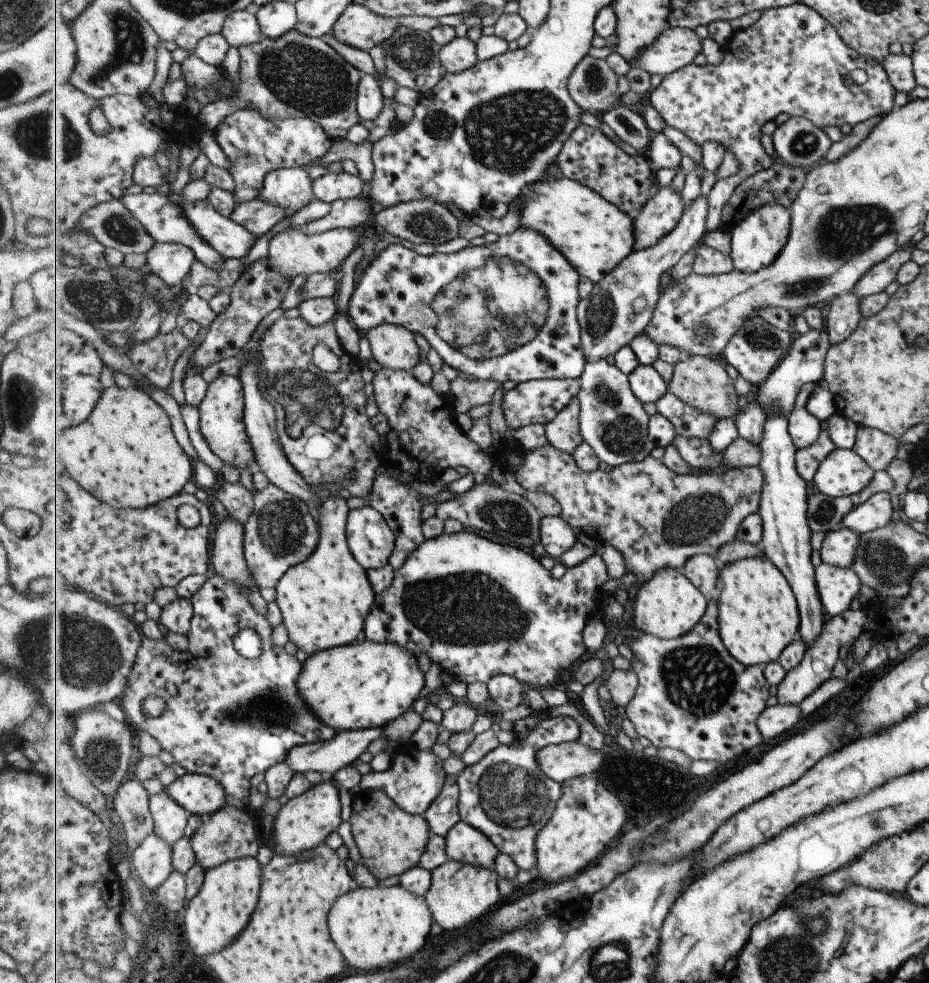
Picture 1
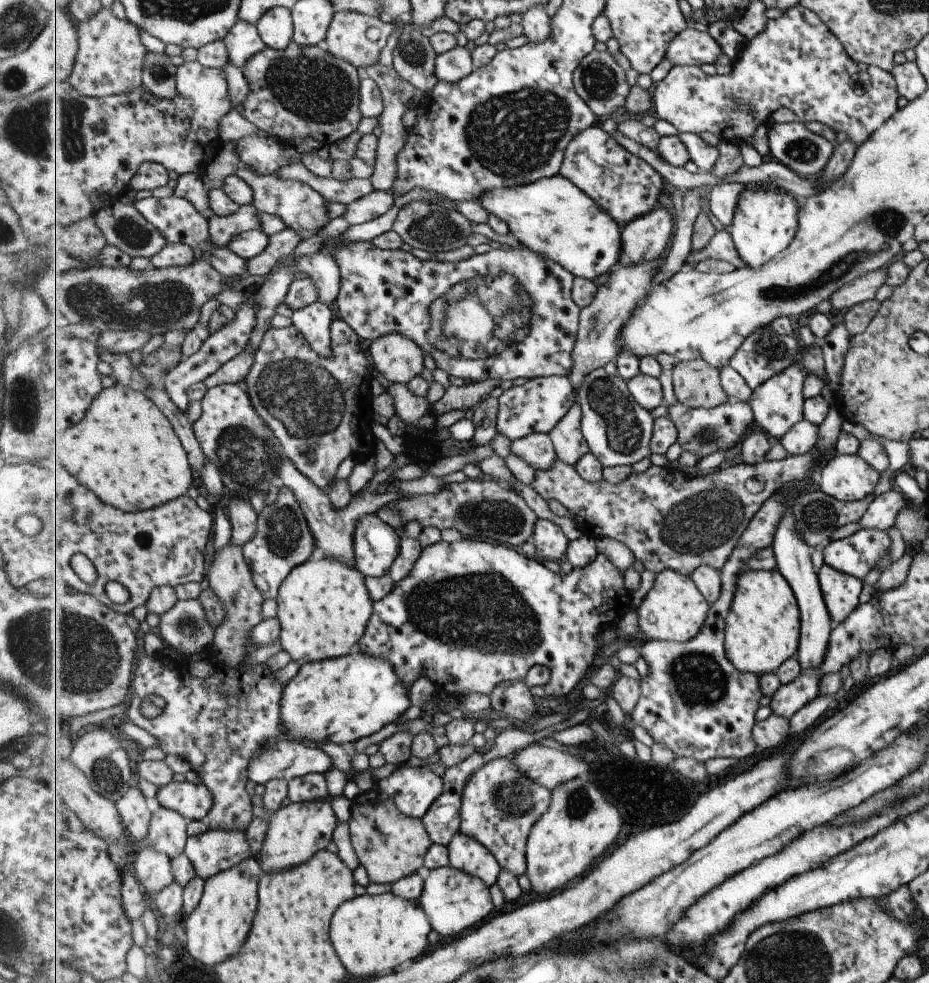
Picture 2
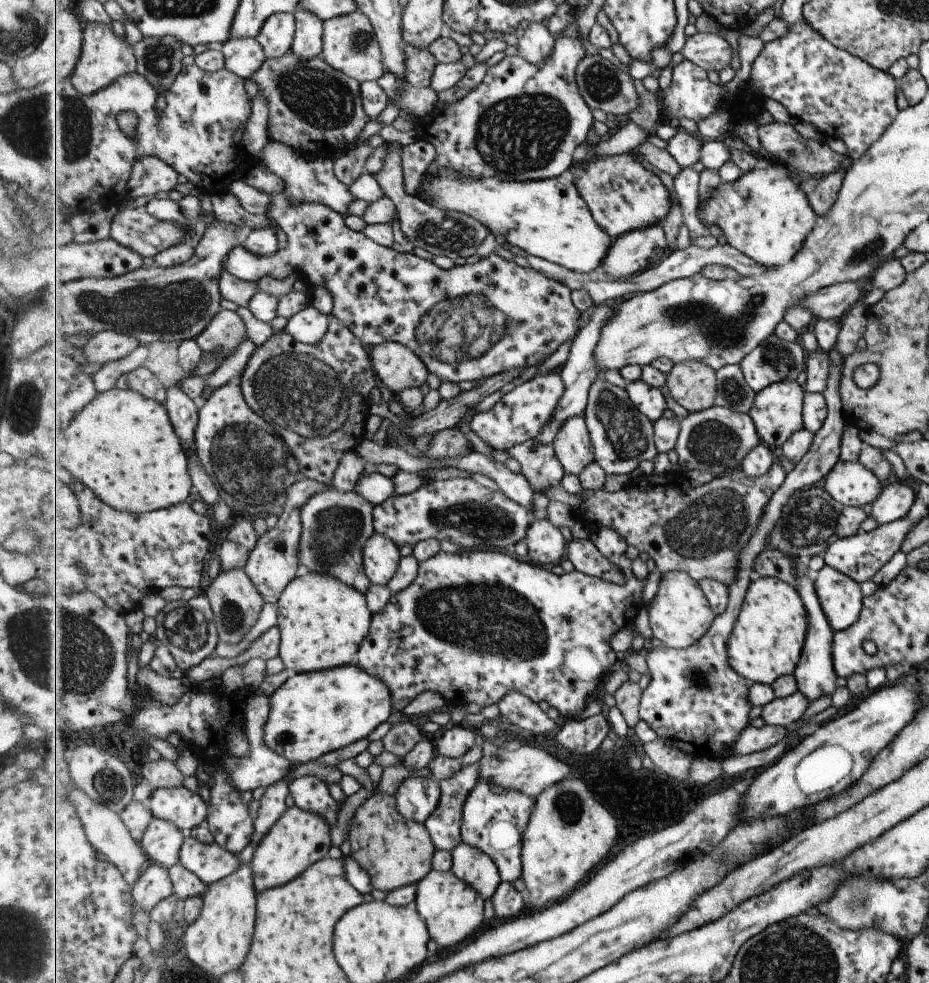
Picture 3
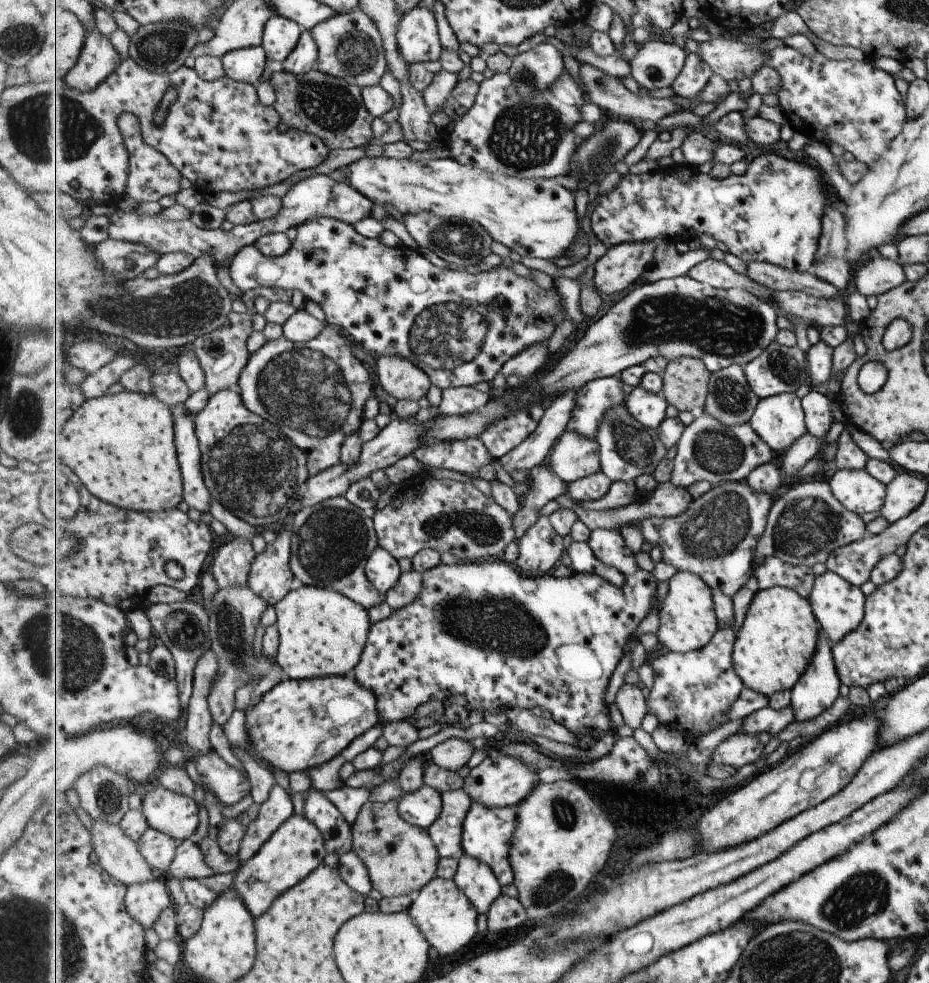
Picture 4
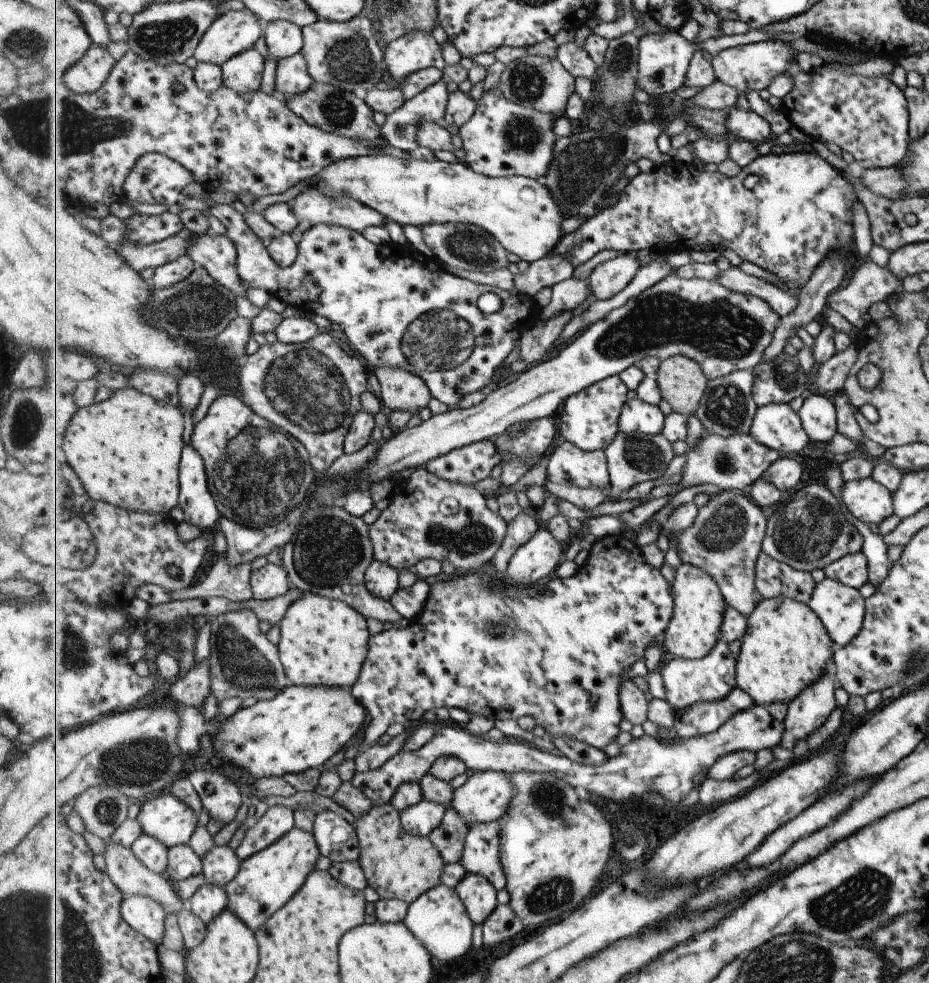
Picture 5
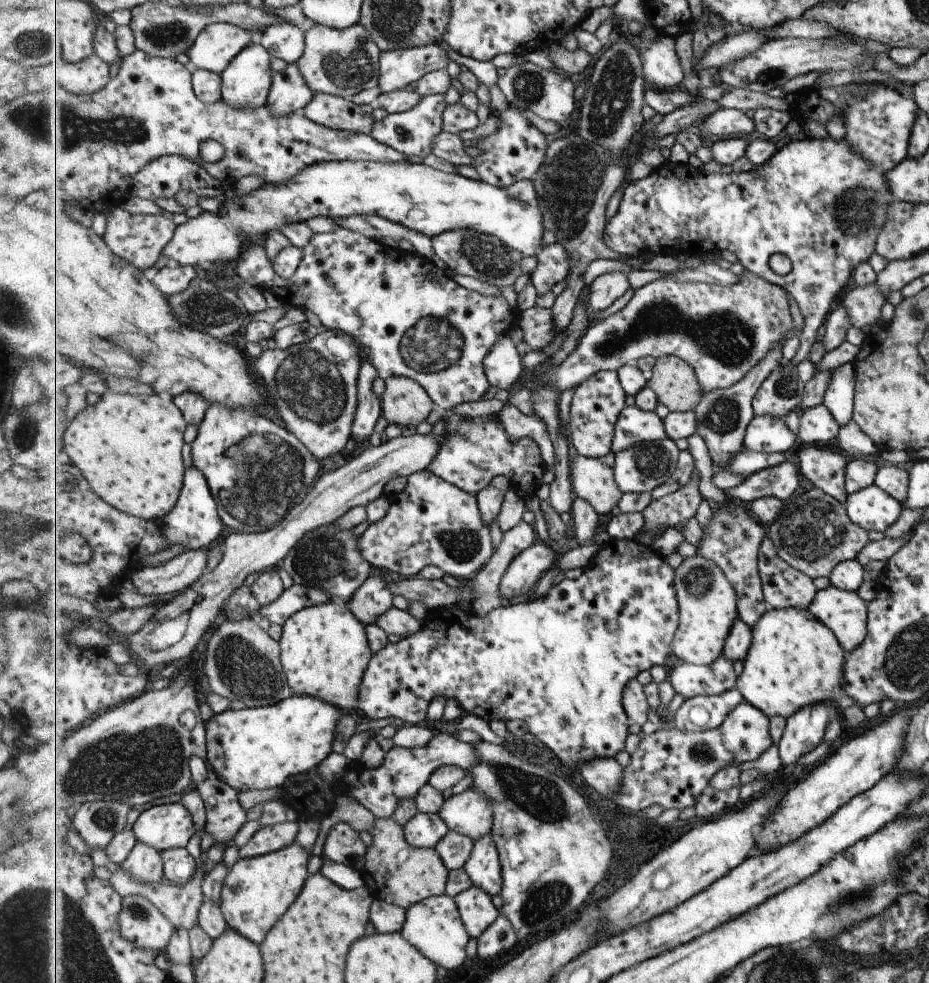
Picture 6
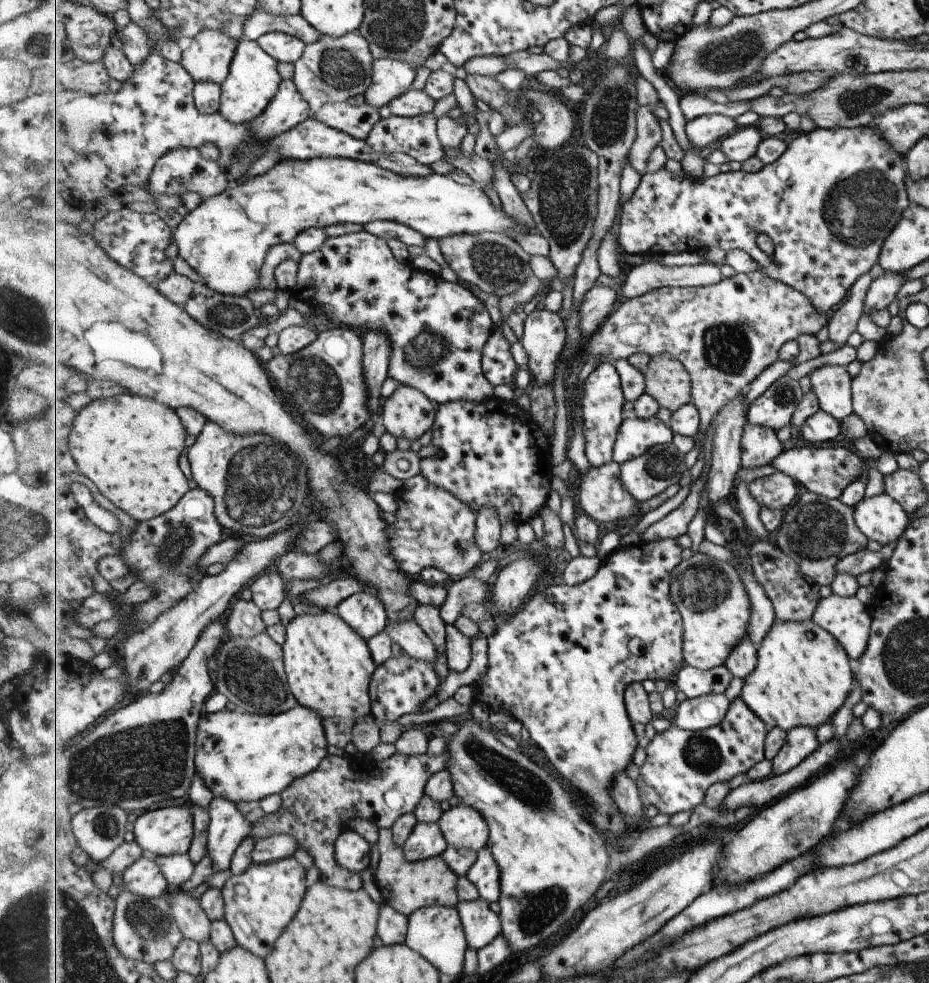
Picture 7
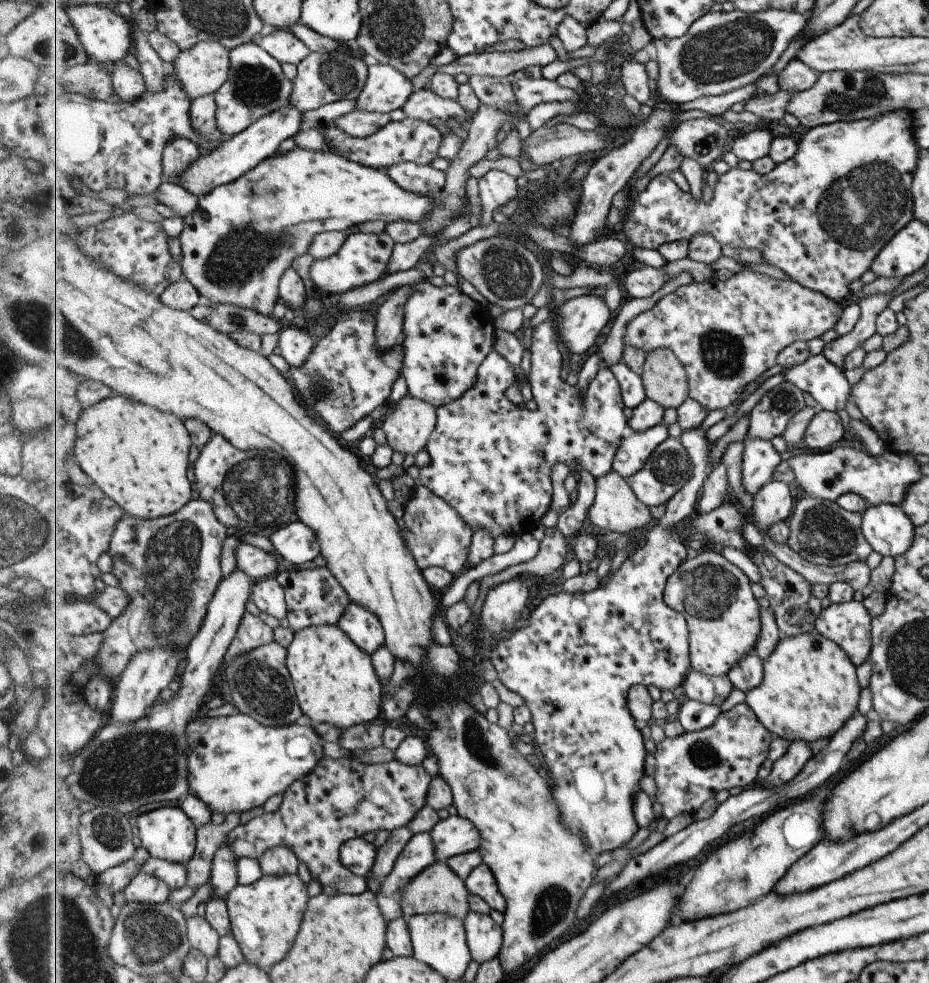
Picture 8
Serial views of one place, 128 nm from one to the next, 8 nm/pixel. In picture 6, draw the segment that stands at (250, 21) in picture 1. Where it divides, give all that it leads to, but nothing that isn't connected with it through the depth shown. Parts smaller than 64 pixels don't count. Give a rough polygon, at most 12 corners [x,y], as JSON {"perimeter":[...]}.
{"perimeter":[[253,44],[222,73],[233,107],[268,104],[271,54]]}

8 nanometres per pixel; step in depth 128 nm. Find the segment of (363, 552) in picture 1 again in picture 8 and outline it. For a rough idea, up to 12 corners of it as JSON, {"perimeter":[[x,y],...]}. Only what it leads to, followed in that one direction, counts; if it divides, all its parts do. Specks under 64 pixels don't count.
{"perimeter":[[354,601],[338,626],[368,654],[386,644],[379,616]]}

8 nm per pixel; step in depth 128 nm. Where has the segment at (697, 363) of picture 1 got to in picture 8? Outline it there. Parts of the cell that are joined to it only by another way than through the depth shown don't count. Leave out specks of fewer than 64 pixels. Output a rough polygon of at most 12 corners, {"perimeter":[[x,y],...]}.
{"perimeter":[[669,348],[648,354],[646,396],[678,410],[690,398],[688,372]]}

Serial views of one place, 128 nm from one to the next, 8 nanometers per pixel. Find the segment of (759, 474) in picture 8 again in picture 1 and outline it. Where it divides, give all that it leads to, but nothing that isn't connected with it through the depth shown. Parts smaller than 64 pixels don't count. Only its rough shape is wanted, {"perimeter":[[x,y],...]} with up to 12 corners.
{"perimeter":[[825,331],[796,335],[752,396],[767,416],[793,414],[801,388],[822,378]]}

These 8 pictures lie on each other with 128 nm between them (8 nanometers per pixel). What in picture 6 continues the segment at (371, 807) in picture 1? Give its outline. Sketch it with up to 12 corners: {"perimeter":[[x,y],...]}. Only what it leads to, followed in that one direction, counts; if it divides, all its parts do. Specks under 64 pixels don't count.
{"perimeter":[[394,816],[376,818],[367,888],[407,910],[445,895],[450,874]]}

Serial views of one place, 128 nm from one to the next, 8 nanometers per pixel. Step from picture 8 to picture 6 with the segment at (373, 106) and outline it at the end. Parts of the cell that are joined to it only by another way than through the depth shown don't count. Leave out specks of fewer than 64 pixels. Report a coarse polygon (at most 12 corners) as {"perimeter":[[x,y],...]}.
{"perimeter":[[437,44],[382,52],[380,90],[446,70]]}

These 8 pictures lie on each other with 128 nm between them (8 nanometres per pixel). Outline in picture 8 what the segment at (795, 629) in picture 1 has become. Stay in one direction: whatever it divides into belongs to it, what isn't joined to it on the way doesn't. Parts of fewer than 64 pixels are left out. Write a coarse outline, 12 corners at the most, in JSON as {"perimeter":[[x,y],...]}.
{"perimeter":[[781,638],[746,704],[777,737],[831,738],[855,710],[847,654]]}

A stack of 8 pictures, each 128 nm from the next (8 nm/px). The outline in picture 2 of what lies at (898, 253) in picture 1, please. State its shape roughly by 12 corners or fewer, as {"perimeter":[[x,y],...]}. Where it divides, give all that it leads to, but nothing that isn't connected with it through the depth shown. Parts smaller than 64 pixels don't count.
{"perimeter":[[885,268],[859,276],[829,296],[832,310],[873,299]]}

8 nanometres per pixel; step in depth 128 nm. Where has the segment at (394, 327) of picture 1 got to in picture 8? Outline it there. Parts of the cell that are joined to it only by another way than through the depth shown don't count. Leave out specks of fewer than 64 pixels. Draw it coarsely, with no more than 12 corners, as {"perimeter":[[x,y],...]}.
{"perimeter":[[409,393],[382,426],[403,455],[425,450],[438,408]]}

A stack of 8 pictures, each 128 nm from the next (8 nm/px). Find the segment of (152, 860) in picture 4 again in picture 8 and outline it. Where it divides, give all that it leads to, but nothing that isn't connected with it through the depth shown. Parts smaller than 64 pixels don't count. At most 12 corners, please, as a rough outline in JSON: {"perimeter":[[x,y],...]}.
{"perimeter":[[142,871],[124,891],[139,903],[167,903],[171,889]]}

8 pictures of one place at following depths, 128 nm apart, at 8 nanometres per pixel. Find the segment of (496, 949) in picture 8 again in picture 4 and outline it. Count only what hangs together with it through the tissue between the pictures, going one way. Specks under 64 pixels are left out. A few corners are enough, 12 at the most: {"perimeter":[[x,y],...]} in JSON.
{"perimeter":[[465,855],[454,878],[481,914],[503,892],[491,866]]}

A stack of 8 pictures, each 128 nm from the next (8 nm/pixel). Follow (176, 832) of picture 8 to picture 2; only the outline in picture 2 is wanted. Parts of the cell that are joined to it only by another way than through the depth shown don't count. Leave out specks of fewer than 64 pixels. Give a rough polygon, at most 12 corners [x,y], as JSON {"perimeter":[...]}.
{"perimeter":[[173,781],[157,789],[160,806],[203,820],[216,799],[205,783]]}

